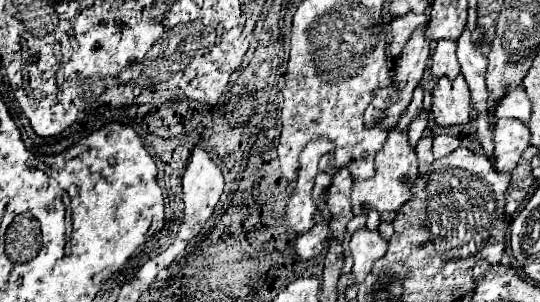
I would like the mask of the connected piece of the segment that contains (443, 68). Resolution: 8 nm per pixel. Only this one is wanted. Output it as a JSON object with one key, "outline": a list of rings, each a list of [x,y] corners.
{"outline":[[[438,41],[434,53],[430,55],[430,73],[434,79],[448,77],[456,79],[460,75],[460,65],[456,61],[456,41]]]}

